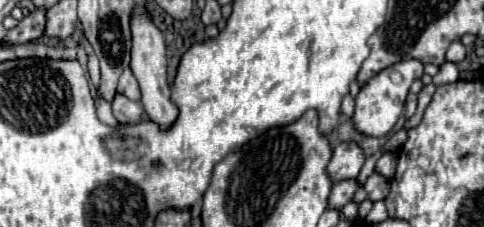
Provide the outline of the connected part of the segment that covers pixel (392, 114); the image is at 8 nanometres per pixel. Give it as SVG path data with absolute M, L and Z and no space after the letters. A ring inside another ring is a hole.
M408 59L408 61L400 61L400 63L394 63L386 69L382 69L378 75L374 75L358 93L356 97L356 111L352 115L352 121L354 121L354 127L364 133L364 135L372 135L372 137L384 137L398 121L398 117L402 115L404 111L404 101L406 101L406 95L410 91L410 85L420 79L424 75L424 63L418 61L418 59ZM394 79L400 79L400 81L394 81Z

